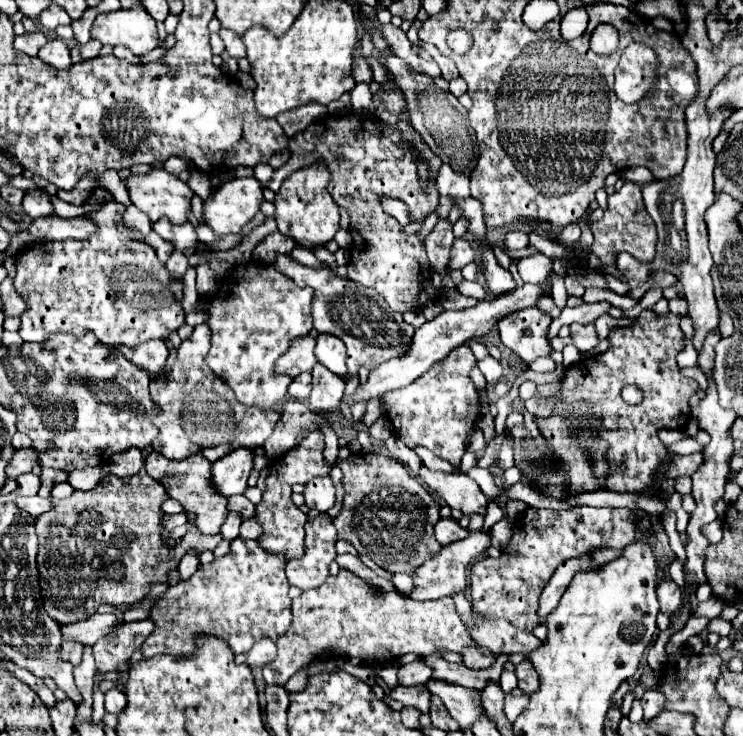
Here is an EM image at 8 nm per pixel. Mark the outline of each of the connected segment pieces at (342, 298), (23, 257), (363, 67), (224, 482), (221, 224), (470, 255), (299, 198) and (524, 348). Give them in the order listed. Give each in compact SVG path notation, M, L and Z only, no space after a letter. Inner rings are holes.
M284 253L276 255L274 267L282 275L288 275L288 279L292 279L298 287L312 287L314 289L314 297L312 297L314 329L318 333L330 333L330 335L340 337L344 341L344 345L348 347L346 381L350 381L352 373L358 373L360 367L374 369L380 363L384 363L392 357L400 357L402 353L408 351L412 337L400 333L398 327L394 325L396 321L404 321L402 315L398 311L392 311L388 307L388 303L370 287L364 287L360 283L352 283L348 277L340 277L340 275L336 275L334 269L328 269L328 267L320 267L320 269L306 267Z
M108 201L98 213L92 213L98 233L94 233L90 241L68 239L52 241L44 247L32 245L32 249L26 249L16 257L18 273L14 285L20 297L30 305L30 311L20 317L20 337L24 341L44 341L50 333L80 337L86 331L92 331L104 345L114 347L122 343L138 347L148 339L168 339L170 333L184 325L184 283L176 283L176 279L168 275L166 265L158 261L152 247L118 231L122 211L124 205ZM120 267L136 269L118 273Z
M356 59L354 63L354 79L362 83L372 83L372 71L364 59Z
M238 447L226 457L218 459L212 465L212 479L220 491L220 495L242 495L246 491L248 475L254 467L254 449L252 447Z
M232 179L204 201L204 223L214 235L240 233L242 227L260 211L262 187L258 179Z
M456 239L452 249L450 249L450 263L446 271L454 271L454 269L462 269L468 263L472 263L474 259L474 249L470 247L470 241L466 239Z
M314 163L290 175L276 193L274 217L278 223L278 231L286 237L292 237L294 243L302 249L314 251L316 247L324 247L328 241L334 239L336 231L340 229L338 205L332 201L332 197L326 191L328 183L330 183L330 173L326 171L326 167L322 163Z
M528 307L500 319L500 339L512 349L522 361L532 363L538 357L546 357L552 351L548 341L550 317L540 313L536 307Z

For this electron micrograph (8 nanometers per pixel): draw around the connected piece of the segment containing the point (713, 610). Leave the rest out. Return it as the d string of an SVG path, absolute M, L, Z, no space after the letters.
M710 597L708 601L704 601L704 603L698 603L692 615L694 615L694 617L704 617L704 615L720 615L722 607L724 607L724 603L720 603L720 599L716 599L716 597Z

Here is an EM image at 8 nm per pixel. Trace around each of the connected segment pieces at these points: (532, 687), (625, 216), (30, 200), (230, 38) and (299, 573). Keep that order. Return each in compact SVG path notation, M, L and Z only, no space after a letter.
M522 661L520 665L516 665L516 675L518 675L518 689L522 693L530 695L540 687L540 681L536 677L536 671L532 669L532 663Z
M626 181L620 191L608 197L608 209L604 211L602 219L592 223L592 233L594 233L594 245L592 245L592 255L596 255L604 271L608 275L614 275L622 279L622 273L616 267L618 253L626 251L630 253L636 261L640 263L650 263L656 253L656 225L652 223L652 217L644 211L644 201L642 201L642 191L636 183Z
M26 191L24 201L22 201L22 209L24 209L32 219L56 215L56 213L54 213L54 207L52 207L52 201L50 201L50 195L44 193L44 191Z
M220 29L220 37L224 39L226 43L226 53L234 59L244 59L246 57L246 51L244 51L244 43L242 39L234 33L234 31L228 31L228 29Z
M326 513L308 520L304 525L305 554L302 559L290 559L286 563L286 577L290 585L300 589L312 589L326 581L328 565L336 559L336 529Z

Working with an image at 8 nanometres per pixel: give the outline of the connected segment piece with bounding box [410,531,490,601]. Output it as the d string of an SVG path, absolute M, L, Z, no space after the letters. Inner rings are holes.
M484 531L470 533L464 541L456 541L452 545L442 547L438 555L434 555L432 559L428 559L428 563L422 563L416 569L416 575L412 577L414 579L414 591L410 593L410 597L418 599L418 601L430 601L430 599L446 597L446 595L452 597L452 595L464 591L466 585L468 585L468 569L470 569L470 565L474 561L482 559L488 547L490 547L490 535L484 533Z

